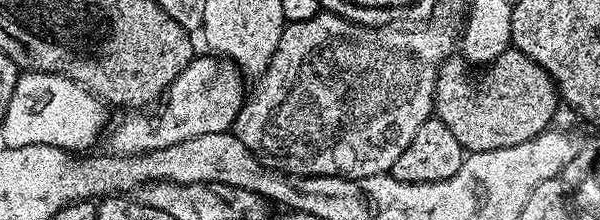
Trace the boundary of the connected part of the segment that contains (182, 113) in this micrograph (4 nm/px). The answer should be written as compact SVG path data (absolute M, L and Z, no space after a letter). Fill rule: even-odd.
M204 53L201 59L200 56L192 58L186 69L182 69L182 73L178 73L176 80L168 86L163 100L164 112L158 115L159 126L176 127L177 136L186 139L228 131L246 101L246 90L240 78L237 68L225 63L223 58L208 53Z

